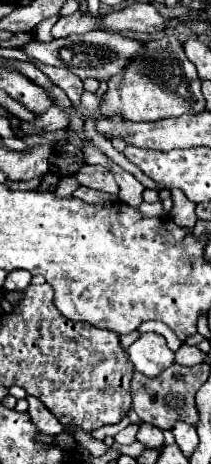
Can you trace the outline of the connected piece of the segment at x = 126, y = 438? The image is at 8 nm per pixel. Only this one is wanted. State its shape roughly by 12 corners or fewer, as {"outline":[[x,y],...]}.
{"outline":[[140,420],[130,424],[113,438],[122,445],[130,445],[136,441]]}

